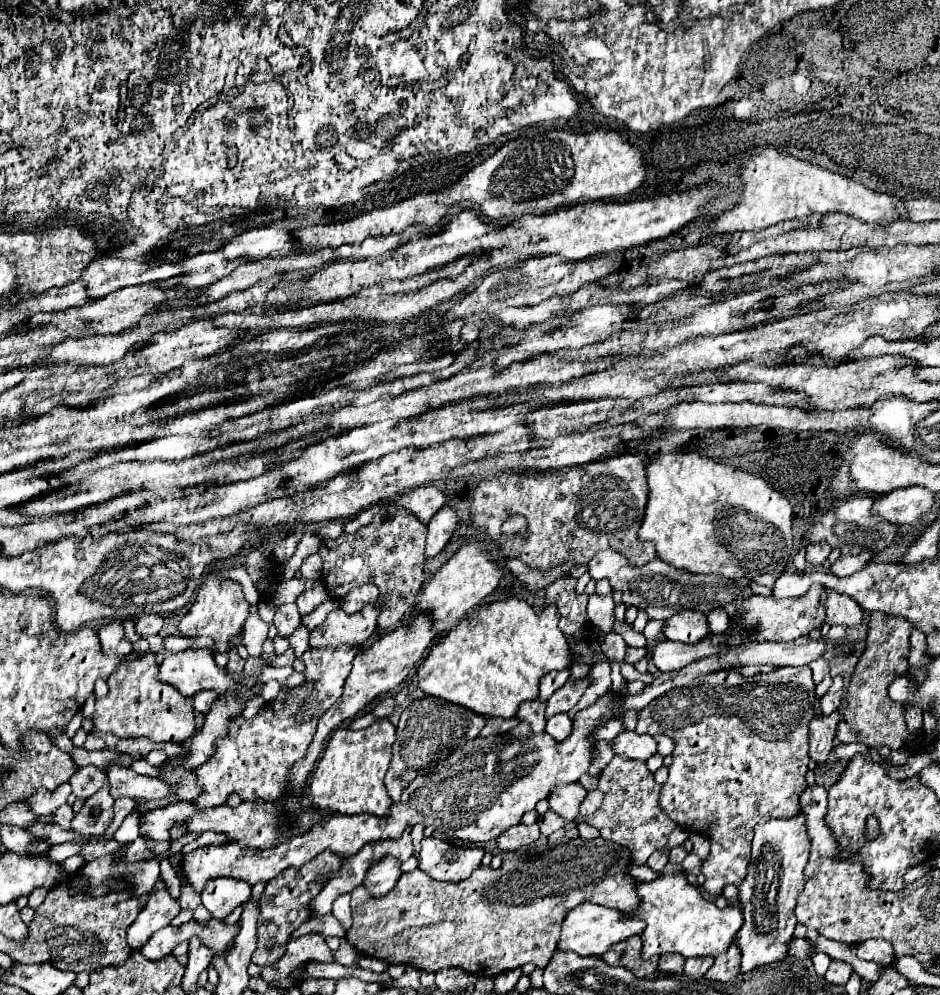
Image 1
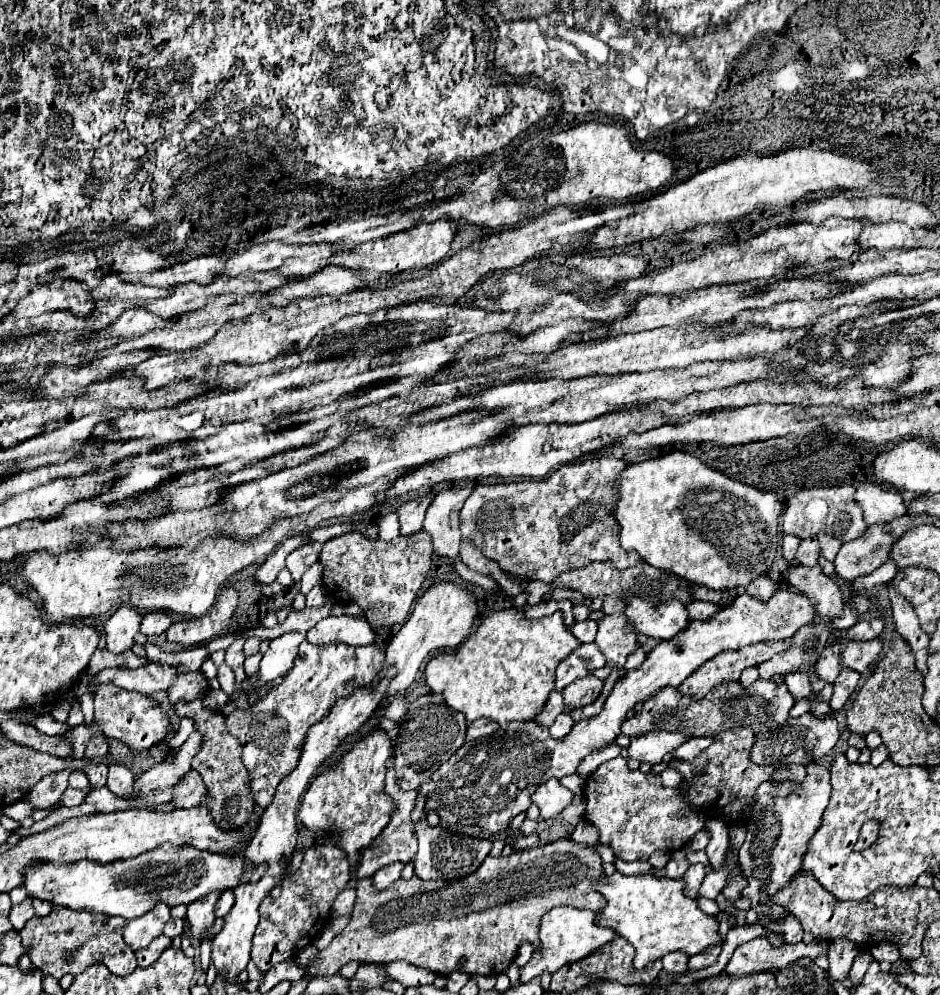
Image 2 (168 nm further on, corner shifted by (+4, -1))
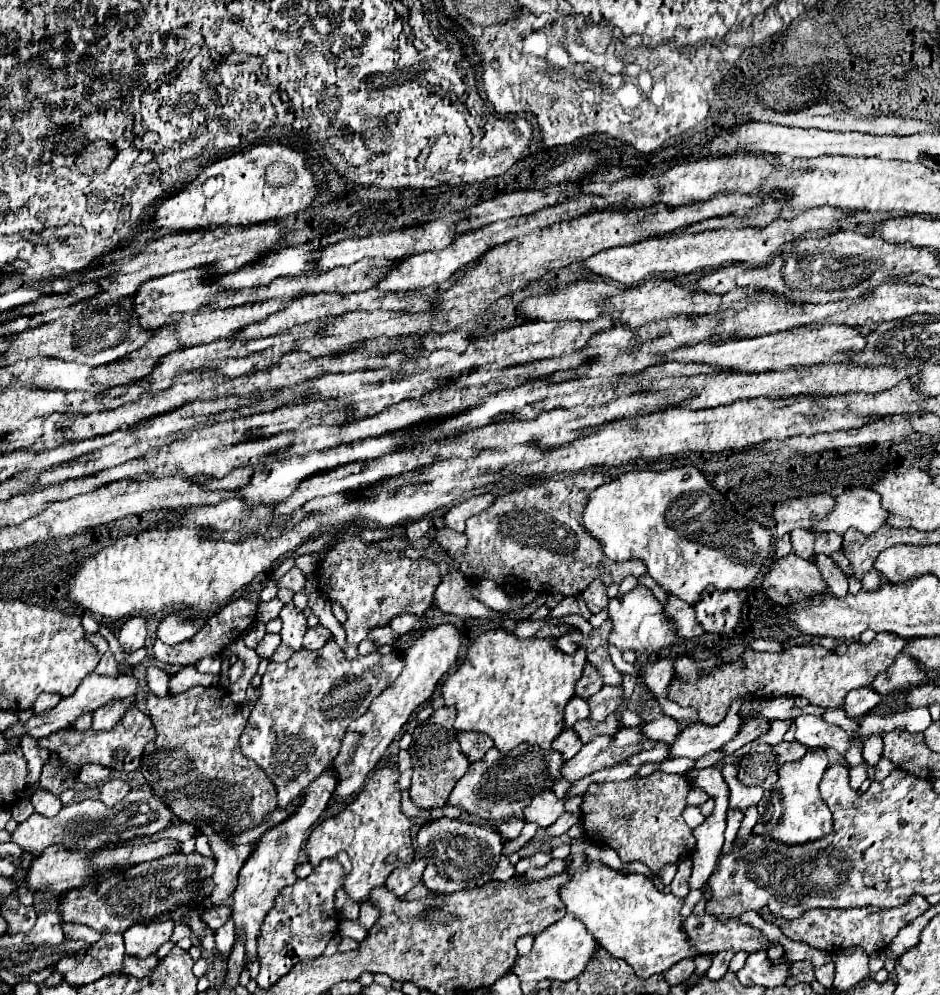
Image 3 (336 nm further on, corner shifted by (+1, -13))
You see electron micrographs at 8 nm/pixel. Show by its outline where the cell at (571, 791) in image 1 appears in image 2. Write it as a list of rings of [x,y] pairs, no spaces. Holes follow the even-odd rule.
[[[551,778],[545,784],[541,784],[531,796],[531,800],[539,806],[543,820],[557,818],[561,810],[571,802],[571,798],[573,798],[573,792],[563,788],[557,778]]]

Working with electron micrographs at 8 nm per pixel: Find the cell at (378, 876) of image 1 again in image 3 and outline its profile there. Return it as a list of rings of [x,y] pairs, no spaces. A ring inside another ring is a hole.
[[[416,858],[412,864],[408,866],[398,866],[386,880],[386,888],[390,892],[394,892],[396,896],[404,896],[410,888],[414,888],[420,882],[422,870],[424,870],[426,862],[422,858]]]

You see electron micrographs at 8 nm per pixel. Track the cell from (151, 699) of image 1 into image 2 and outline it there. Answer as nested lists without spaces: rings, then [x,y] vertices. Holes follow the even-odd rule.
[[[103,684],[95,690],[95,714],[105,736],[127,744],[131,750],[147,750],[153,744],[163,742],[167,738],[167,732],[171,730],[169,718],[163,714],[163,710],[155,700],[139,692],[127,692],[123,688],[115,688],[113,684]]]

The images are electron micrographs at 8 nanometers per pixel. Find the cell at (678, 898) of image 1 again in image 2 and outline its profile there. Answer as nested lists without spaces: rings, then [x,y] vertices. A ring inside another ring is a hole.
[[[617,870],[611,876],[603,874],[595,882],[595,890],[605,898],[605,906],[595,914],[595,924],[611,928],[633,944],[637,970],[675,950],[687,952],[689,956],[699,954],[703,948],[721,942],[717,932],[719,924],[713,916],[703,914],[697,902],[683,894],[683,888],[683,880],[655,878],[651,874],[625,876]]]

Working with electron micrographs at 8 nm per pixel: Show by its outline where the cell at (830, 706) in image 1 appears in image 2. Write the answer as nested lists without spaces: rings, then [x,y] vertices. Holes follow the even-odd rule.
[[[843,668],[843,670],[841,670],[841,674],[837,676],[837,680],[835,680],[835,684],[833,684],[833,698],[831,698],[831,702],[829,702],[831,710],[841,710],[841,708],[847,704],[849,696],[851,696],[851,694],[855,692],[855,688],[857,688],[859,678],[861,678],[861,674],[855,672],[855,670],[851,670],[851,668]]]

